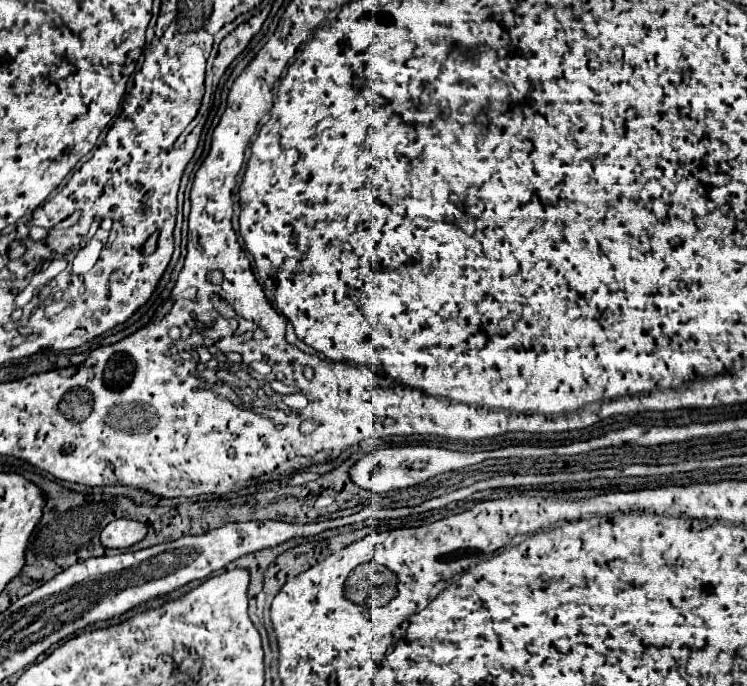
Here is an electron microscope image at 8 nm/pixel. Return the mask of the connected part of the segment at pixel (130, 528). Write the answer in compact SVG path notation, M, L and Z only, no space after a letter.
M115 520L101 532L101 544L105 548L129 548L147 536L147 528L135 520Z

